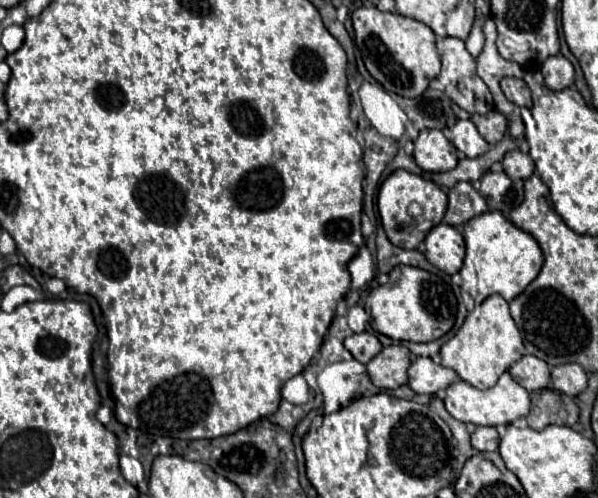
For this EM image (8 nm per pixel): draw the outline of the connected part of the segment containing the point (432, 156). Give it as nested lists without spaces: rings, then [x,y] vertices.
[[[440,129],[420,131],[414,145],[414,159],[418,167],[422,167],[428,173],[444,173],[454,169],[458,163],[456,147],[444,137]]]

